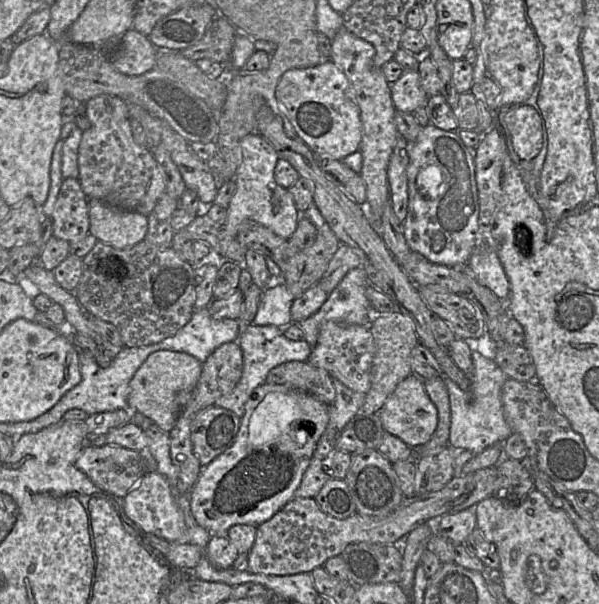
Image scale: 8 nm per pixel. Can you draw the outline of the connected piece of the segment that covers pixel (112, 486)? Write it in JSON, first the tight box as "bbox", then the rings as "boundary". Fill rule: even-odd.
{"bbox":[77,445,147,498],"boundary":[[[118,445],[86,446],[77,466],[98,488],[124,498],[147,472],[138,451]]]}

